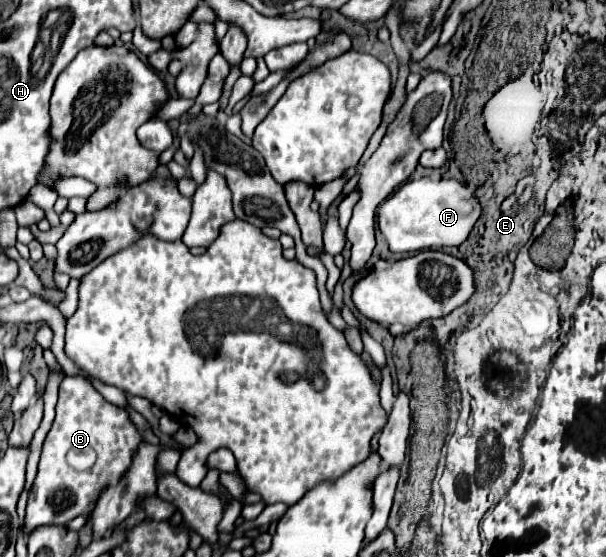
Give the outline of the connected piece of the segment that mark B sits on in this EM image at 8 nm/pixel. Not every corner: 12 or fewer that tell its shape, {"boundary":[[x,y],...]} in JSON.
{"boundary":[[80,376],[60,382],[24,536],[88,512],[140,434]]}

